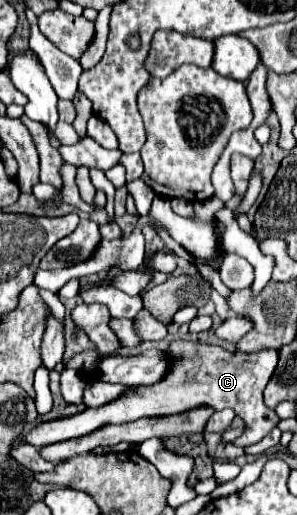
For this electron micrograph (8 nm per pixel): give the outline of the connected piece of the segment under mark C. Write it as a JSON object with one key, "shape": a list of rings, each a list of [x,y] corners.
{"shape":[[[173,340],[167,348],[167,358],[171,362],[167,370],[167,378],[157,382],[155,386],[133,386],[123,392],[119,398],[99,406],[99,408],[85,408],[73,416],[49,420],[37,424],[27,434],[19,436],[17,440],[33,444],[37,448],[87,436],[107,424],[127,424],[139,418],[153,418],[153,416],[169,416],[181,414],[187,410],[195,410],[199,406],[211,406],[213,410],[231,408],[235,414],[245,422],[243,434],[235,440],[235,446],[249,446],[259,442],[271,428],[277,426],[279,418],[274,410],[265,406],[263,391],[275,366],[277,366],[277,350],[259,350],[251,354],[229,352],[221,346],[211,346],[205,342],[191,342],[191,340]]]}

